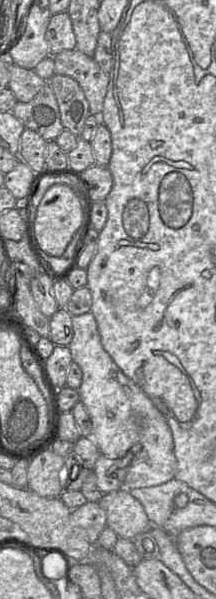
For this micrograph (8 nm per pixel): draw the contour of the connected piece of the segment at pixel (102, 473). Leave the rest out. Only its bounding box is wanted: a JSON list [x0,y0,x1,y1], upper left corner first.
[93,452,133,494]

